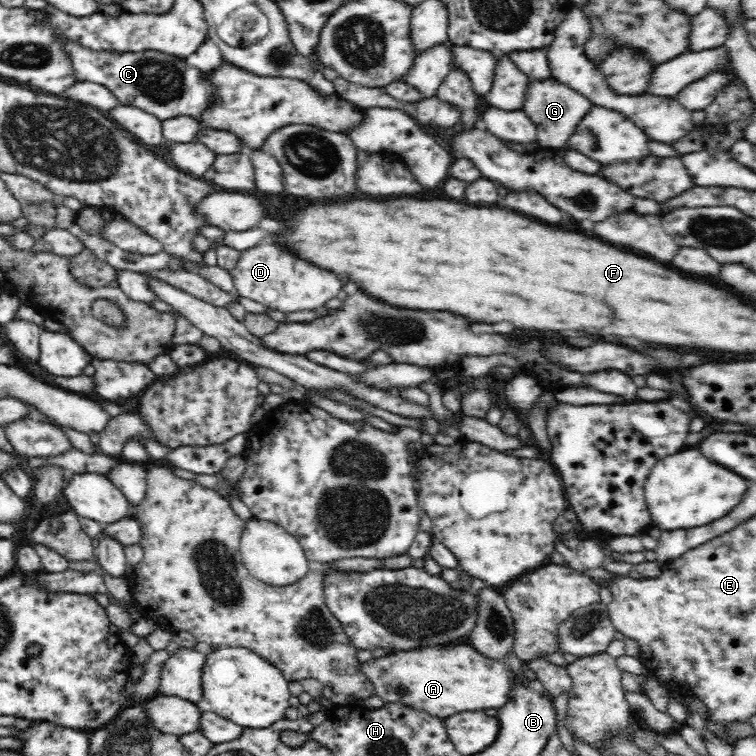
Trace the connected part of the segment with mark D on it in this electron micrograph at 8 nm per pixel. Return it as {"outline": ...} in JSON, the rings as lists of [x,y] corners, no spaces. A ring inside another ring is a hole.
{"outline":[[[257,244],[243,250],[240,260],[229,273],[238,294],[285,314],[297,310],[316,310],[331,298],[336,298],[342,290],[338,274],[310,264],[280,244]]]}

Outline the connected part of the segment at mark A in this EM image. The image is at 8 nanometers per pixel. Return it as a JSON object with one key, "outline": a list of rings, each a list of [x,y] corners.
{"outline":[[[468,641],[448,646],[436,645],[389,652],[383,657],[363,662],[360,669],[375,686],[376,695],[380,696],[385,703],[397,702],[416,710],[422,710],[442,720],[460,712],[499,709],[509,699],[511,686],[516,680],[516,675],[503,662],[492,660],[476,651]]]}

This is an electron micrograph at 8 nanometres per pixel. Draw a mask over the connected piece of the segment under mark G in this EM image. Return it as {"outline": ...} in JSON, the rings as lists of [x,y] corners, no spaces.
{"outline":[[[550,78],[530,82],[522,110],[536,125],[538,144],[561,149],[562,146],[567,145],[568,138],[577,132],[582,116],[586,116],[593,105],[590,99],[586,100],[586,97],[574,92],[572,88],[566,87],[566,84]]]}

